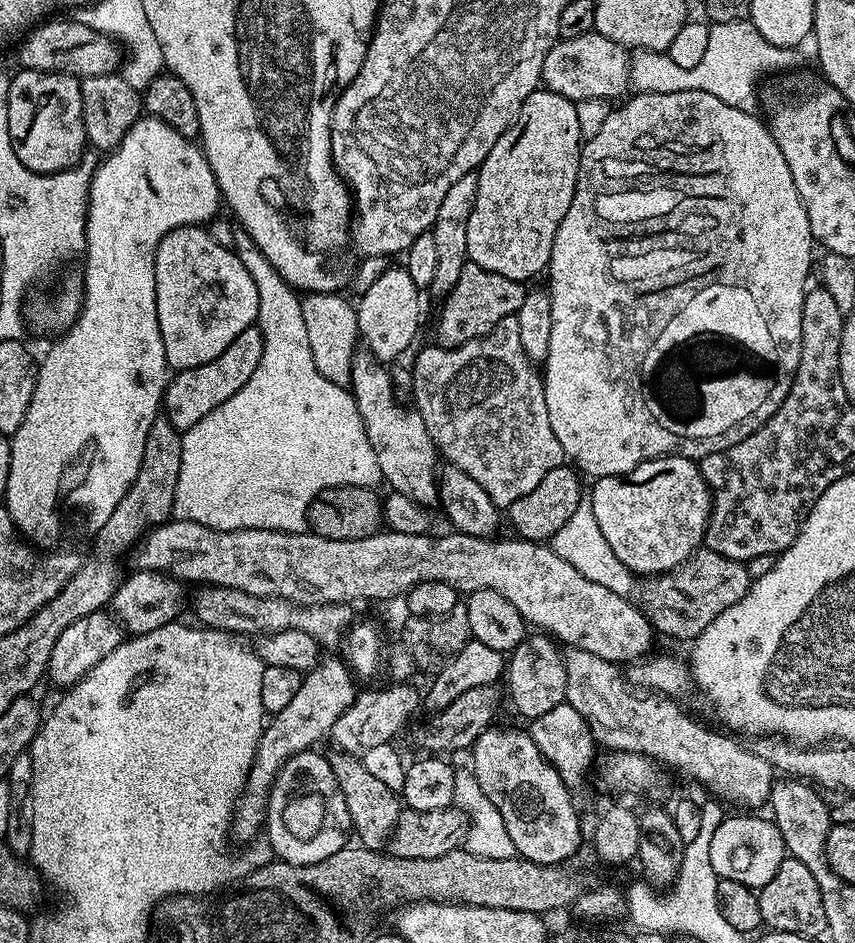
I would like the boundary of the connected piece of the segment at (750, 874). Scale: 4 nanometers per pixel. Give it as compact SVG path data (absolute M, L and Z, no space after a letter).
M729 815L714 831L710 843L710 862L722 880L742 882L748 888L764 888L787 857L786 846L775 823L756 816Z

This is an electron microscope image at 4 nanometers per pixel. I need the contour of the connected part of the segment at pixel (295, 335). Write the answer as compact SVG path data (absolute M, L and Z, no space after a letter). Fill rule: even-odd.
M263 258L256 259L257 261L251 263L252 277L254 278L254 284L258 286L260 291L260 314L258 317L258 327L260 333L266 338L266 347L262 354L262 362L258 366L258 370L254 370L254 374L250 378L250 382L246 382L246 386L242 390L238 390L238 394L234 394L230 398L226 398L226 402L222 402L222 406L218 406L210 414L206 414L206 418L202 422L198 422L198 426L189 428L187 432L181 435L180 441L182 442L182 470L178 470L178 490L174 490L174 506L172 507L172 515L176 518L186 518L190 522L198 522L202 526L210 526L211 528L217 528L218 530L238 530L239 528L257 528L258 530L278 530L279 532L298 532L308 528L308 506L314 502L316 494L322 490L326 490L329 486L335 488L341 488L342 486L356 486L357 484L363 484L365 486L373 483L372 476L374 478L380 476L380 467L378 462L372 458L374 454L374 446L370 446L370 438L366 438L366 430L364 429L364 423L359 416L358 406L356 400L351 396L349 389L344 386L337 386L334 382L324 380L322 374L318 374L318 366L314 366L314 354L308 350L308 339L306 338L306 321L300 316L300 302L301 297L290 287L285 284L282 277L277 276L276 268L268 266L267 260Z

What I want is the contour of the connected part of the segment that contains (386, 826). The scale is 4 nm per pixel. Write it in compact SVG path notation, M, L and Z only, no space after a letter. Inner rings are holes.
M333 751L328 756L330 766L334 770L334 778L338 778L338 786L342 790L342 798L346 798L346 810L350 810L352 832L365 848L383 849L389 843L396 830L396 823L402 811L402 800L397 792L390 790L386 782L369 774L359 755Z

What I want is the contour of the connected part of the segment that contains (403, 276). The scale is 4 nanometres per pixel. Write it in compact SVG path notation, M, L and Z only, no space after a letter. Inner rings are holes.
M389 266L386 274L366 290L366 294L359 297L356 304L356 313L358 314L358 326L360 327L360 340L365 344L367 351L371 352L377 360L389 362L396 360L412 343L416 340L416 331L420 328L420 296L422 290L414 286L414 281L410 279L410 274L402 266Z

